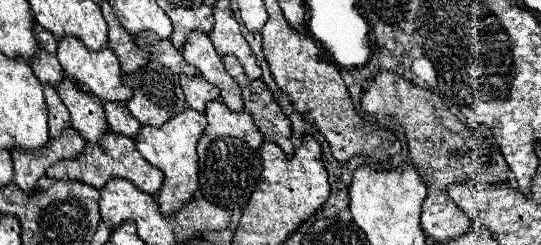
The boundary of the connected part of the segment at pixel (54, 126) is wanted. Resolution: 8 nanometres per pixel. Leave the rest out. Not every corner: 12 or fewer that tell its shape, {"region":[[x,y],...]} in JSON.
{"region":[[43,86],[49,136],[71,128],[69,112],[53,86]]}

